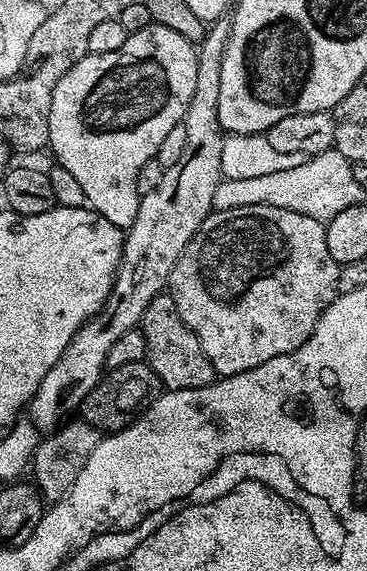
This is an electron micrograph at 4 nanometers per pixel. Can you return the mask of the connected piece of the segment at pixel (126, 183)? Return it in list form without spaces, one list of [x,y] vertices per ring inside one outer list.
[[[151,23],[149,27],[127,35],[124,45],[120,45],[120,49],[116,49],[116,53],[100,53],[99,55],[88,53],[80,61],[76,61],[76,65],[72,65],[72,69],[68,69],[68,73],[64,73],[64,77],[60,77],[60,81],[52,93],[52,105],[48,117],[49,150],[54,150],[56,163],[64,169],[68,169],[68,172],[76,177],[77,184],[84,191],[84,197],[90,210],[100,213],[100,217],[112,221],[112,225],[125,229],[132,225],[132,221],[136,221],[136,209],[140,198],[137,193],[137,173],[150,159],[157,156],[164,137],[168,137],[168,132],[171,129],[176,129],[176,125],[186,116],[188,101],[192,101],[192,92],[196,89],[197,60],[198,52],[195,44],[189,43],[184,37],[180,37],[180,33],[174,32],[173,29],[168,29],[159,23]]]

